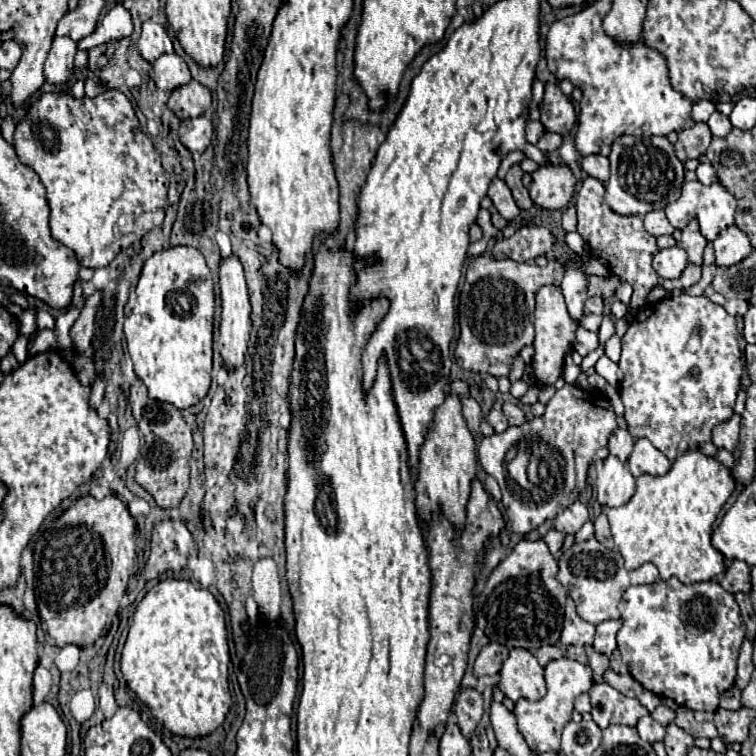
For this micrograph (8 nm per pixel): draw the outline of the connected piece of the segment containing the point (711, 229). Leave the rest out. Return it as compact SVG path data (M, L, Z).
M693 180L693 182L685 182L683 184L681 196L673 204L667 204L665 214L667 214L669 222L679 230L683 230L689 220L697 218L699 226L701 226L701 234L709 242L713 242L721 234L721 230L729 228L729 224L735 224L735 220L733 220L735 210L737 210L737 198L719 180L709 184L709 186L703 186L699 180Z

